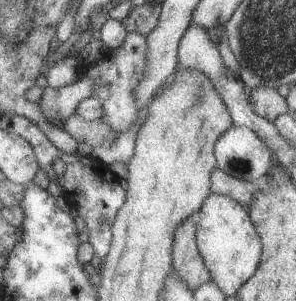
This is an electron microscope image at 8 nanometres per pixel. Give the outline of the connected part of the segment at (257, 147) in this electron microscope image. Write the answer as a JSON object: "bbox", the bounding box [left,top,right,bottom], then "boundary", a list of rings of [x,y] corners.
{"bbox":[213,126,273,182],"boundary":[[[231,126],[213,148],[216,168],[234,179],[262,182],[273,163],[268,147],[243,126]]]}

